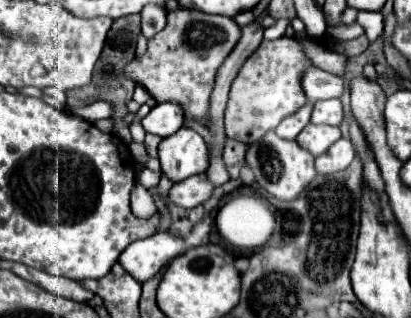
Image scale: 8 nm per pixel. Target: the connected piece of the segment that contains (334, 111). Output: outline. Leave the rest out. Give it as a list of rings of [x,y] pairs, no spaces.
[[[327,99],[327,101],[317,101],[311,123],[317,125],[339,125],[343,119],[343,107],[339,99]]]

